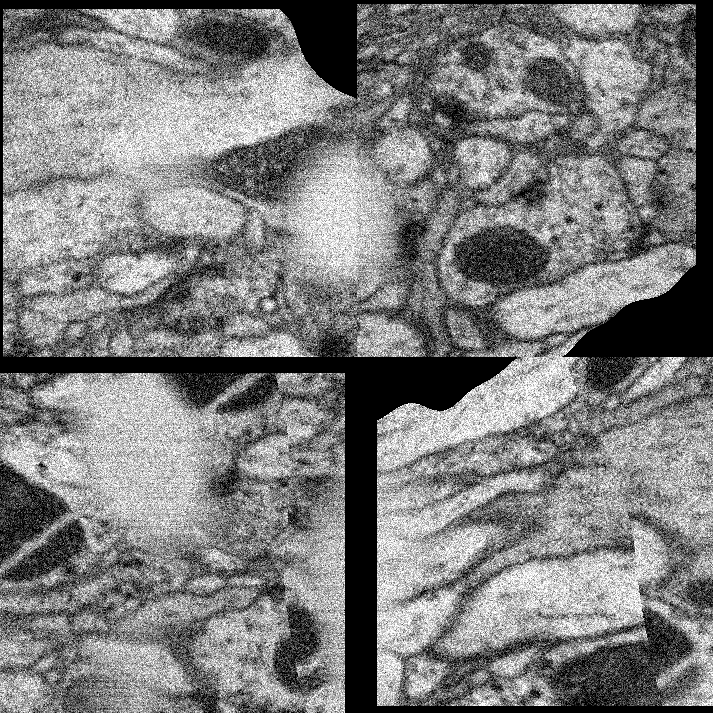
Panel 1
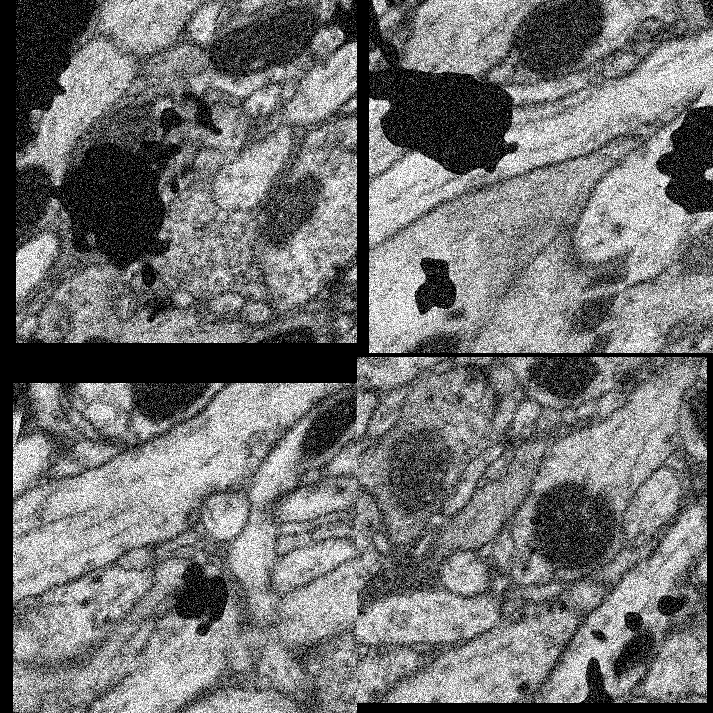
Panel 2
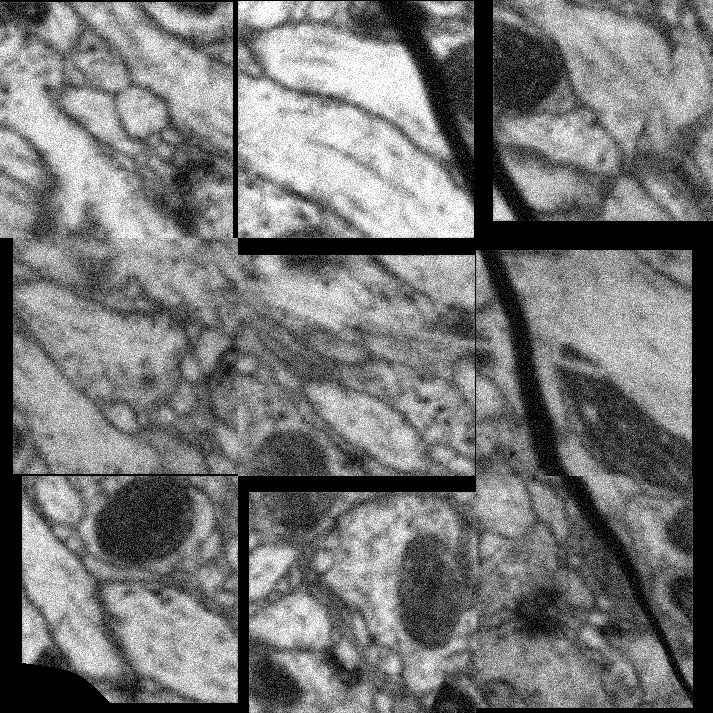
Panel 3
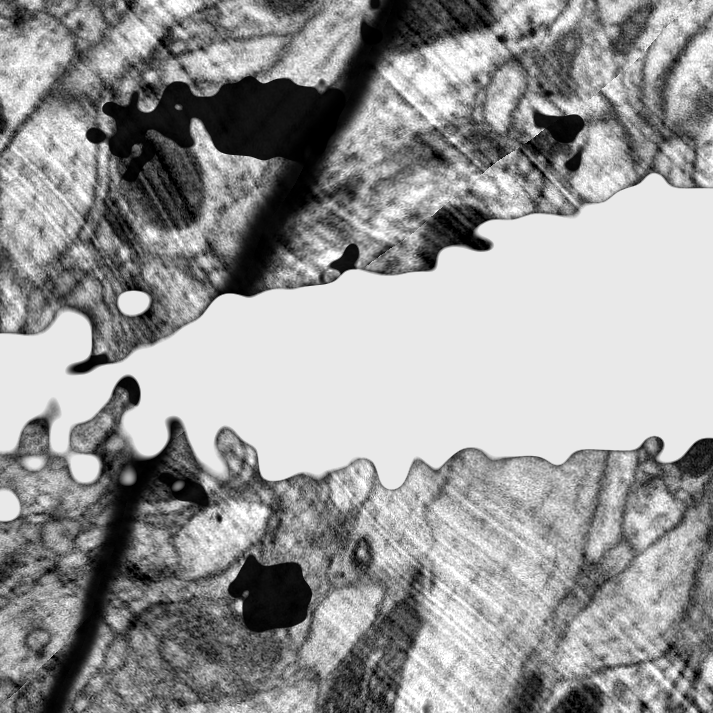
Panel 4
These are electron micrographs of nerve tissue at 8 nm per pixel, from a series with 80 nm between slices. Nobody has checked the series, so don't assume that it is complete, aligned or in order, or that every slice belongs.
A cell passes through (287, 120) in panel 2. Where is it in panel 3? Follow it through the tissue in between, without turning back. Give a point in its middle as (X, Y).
(365, 419)

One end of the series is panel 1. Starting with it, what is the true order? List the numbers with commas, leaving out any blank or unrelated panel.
1, 4, 3, 2

